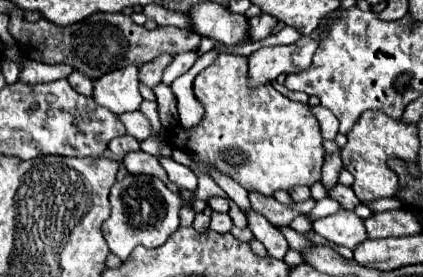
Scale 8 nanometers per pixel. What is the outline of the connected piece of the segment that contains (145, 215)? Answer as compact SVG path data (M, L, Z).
M127 174L123 180L117 180L109 194L111 214L103 224L103 236L111 254L127 260L135 246L143 244L145 248L157 248L179 228L179 208L181 198L161 184L153 176L133 176Z

